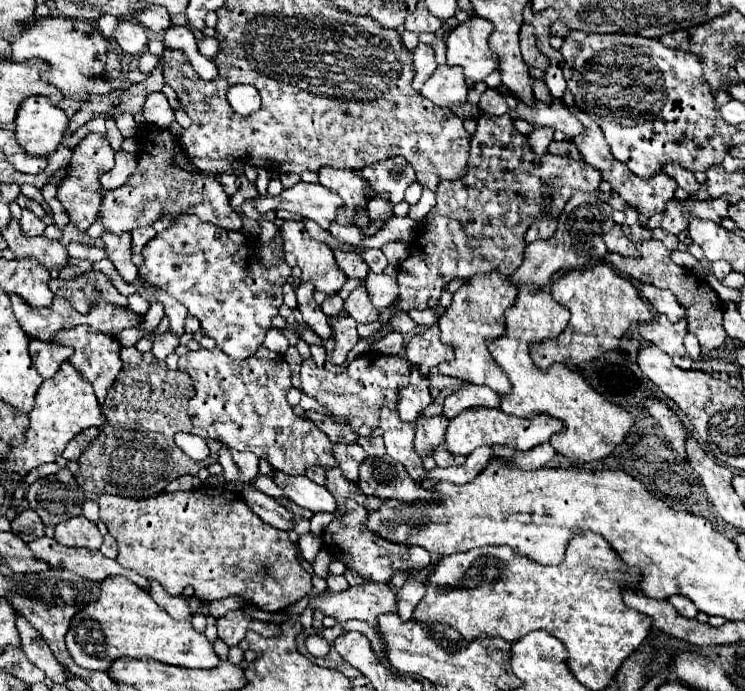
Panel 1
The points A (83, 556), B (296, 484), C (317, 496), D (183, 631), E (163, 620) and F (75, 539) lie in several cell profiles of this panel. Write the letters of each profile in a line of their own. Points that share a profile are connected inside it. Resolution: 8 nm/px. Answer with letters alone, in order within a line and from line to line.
A
B C
D E
F

